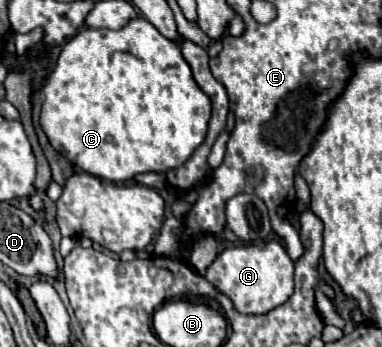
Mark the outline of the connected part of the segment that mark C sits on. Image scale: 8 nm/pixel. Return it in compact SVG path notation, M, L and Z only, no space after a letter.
M134 17L130 19L122 29L82 29L78 31L64 47L62 47L62 53L52 69L52 73L48 75L48 81L44 83L44 101L42 101L42 111L40 111L40 123L42 123L42 129L44 133L48 135L48 141L50 145L62 153L70 163L78 165L82 171L94 175L94 177L100 177L100 179L106 179L106 181L112 181L112 183L122 183L122 181L128 181L132 177L136 177L138 173L148 173L148 171L154 171L154 173L166 173L168 169L176 169L180 167L192 153L196 147L202 145L204 137L206 137L206 127L208 127L208 119L210 119L210 99L204 95L204 91L196 85L194 77L192 77L192 71L190 71L190 65L186 63L186 59L182 57L182 51L180 47L166 39L148 19L144 17Z

